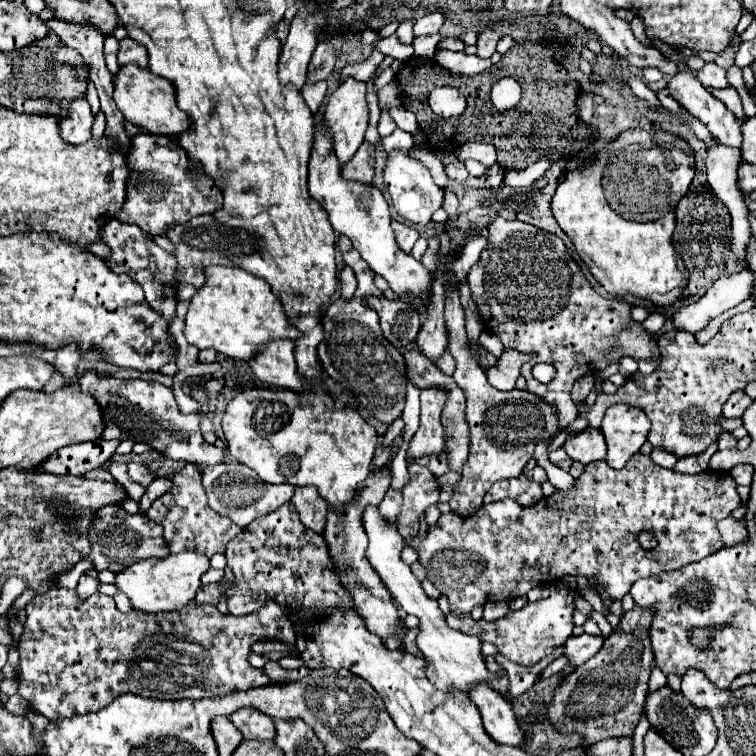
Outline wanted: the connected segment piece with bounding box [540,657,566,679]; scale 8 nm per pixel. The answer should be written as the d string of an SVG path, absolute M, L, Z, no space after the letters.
M558 657L558 659L554 659L554 661L540 673L540 679L548 679L548 677L560 673L564 667L566 667L566 659L564 659L564 657Z

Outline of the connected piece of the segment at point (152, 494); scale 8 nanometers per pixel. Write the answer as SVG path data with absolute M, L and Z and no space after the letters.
M154 479L148 487L146 487L146 491L144 491L144 497L142 497L142 501L140 501L140 509L142 511L146 511L160 495L164 495L164 491L168 491L168 487L172 487L172 481L168 481L168 479Z

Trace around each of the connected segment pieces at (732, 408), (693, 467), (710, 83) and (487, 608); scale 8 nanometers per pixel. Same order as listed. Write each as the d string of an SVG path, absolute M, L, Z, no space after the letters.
M744 391L732 393L724 405L724 417L742 417L750 405L752 405L752 399Z
M712 443L712 445L706 449L706 453L702 453L702 455L678 459L678 463L674 465L674 471L682 471L682 473L698 473L698 471L708 469L708 461L710 461L710 457L712 457L712 453L714 453L716 449L718 449L716 443Z
M714 61L706 63L702 71L696 73L696 77L700 79L700 83L704 87L716 87L716 89L722 89L722 87L728 87L728 81L726 81L726 71L722 67L718 67Z
M488 603L488 605L484 605L484 615L482 615L482 619L484 621L494 621L494 619L500 619L500 617L504 617L506 613L508 613L508 603Z

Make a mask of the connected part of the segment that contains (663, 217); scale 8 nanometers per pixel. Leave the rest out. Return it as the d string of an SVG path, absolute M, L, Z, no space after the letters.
M634 131L608 143L600 157L582 171L568 173L552 201L552 213L560 229L570 237L582 261L610 295L634 295L658 307L670 307L682 293L672 293L686 283L686 267L672 245L676 225L674 209L694 179L694 157L672 145L664 145L666 157L648 157L648 143L636 143Z

